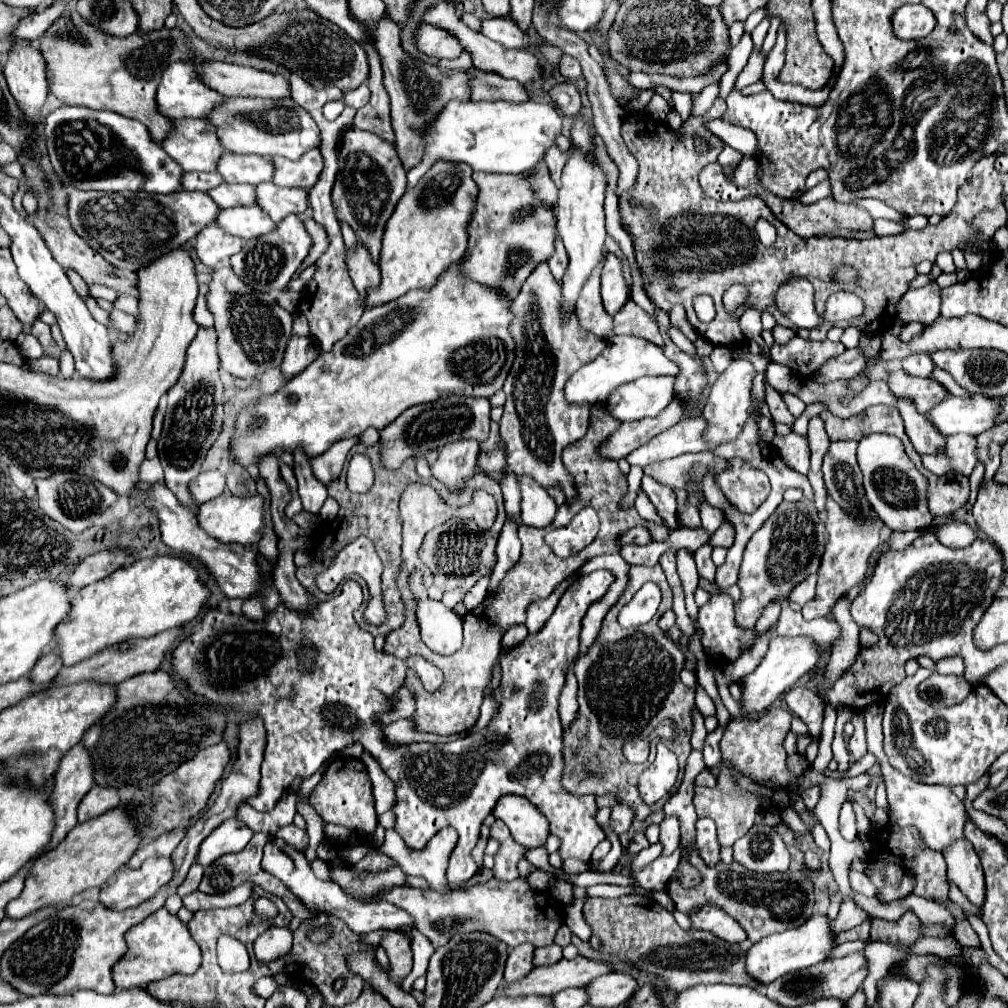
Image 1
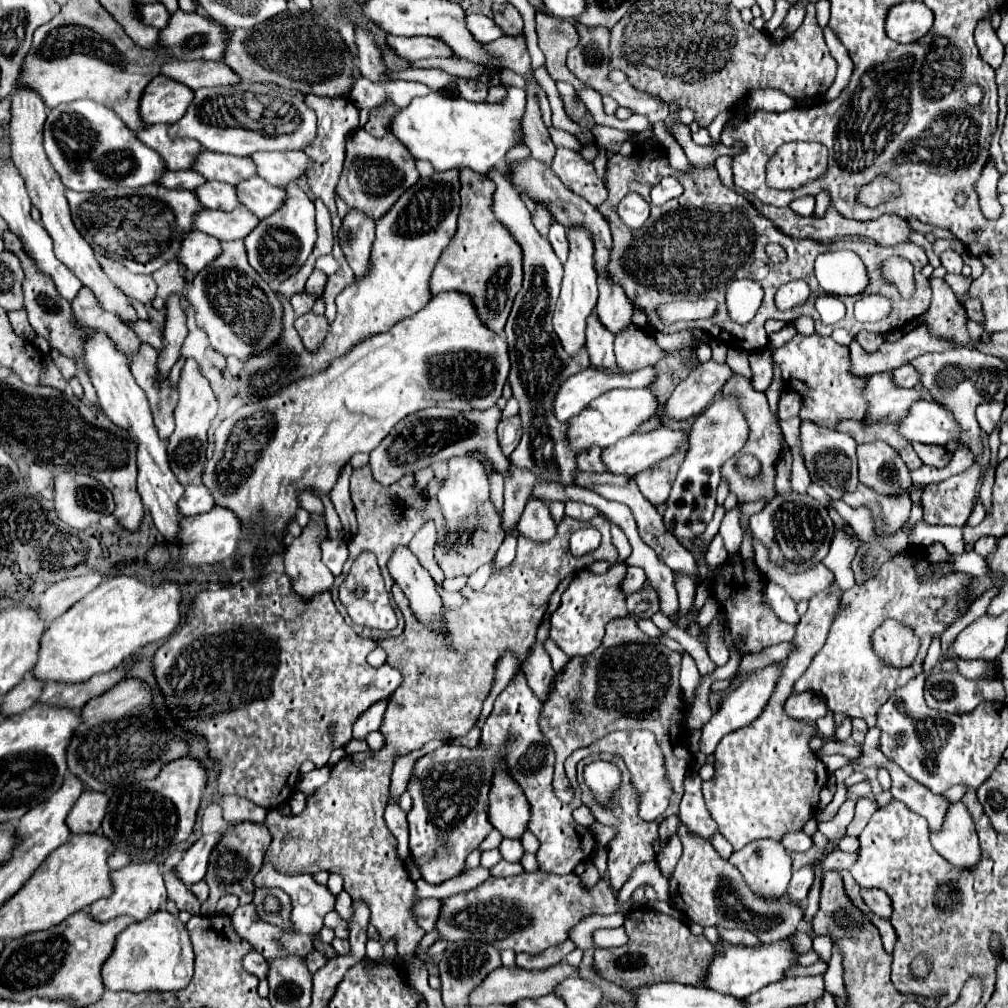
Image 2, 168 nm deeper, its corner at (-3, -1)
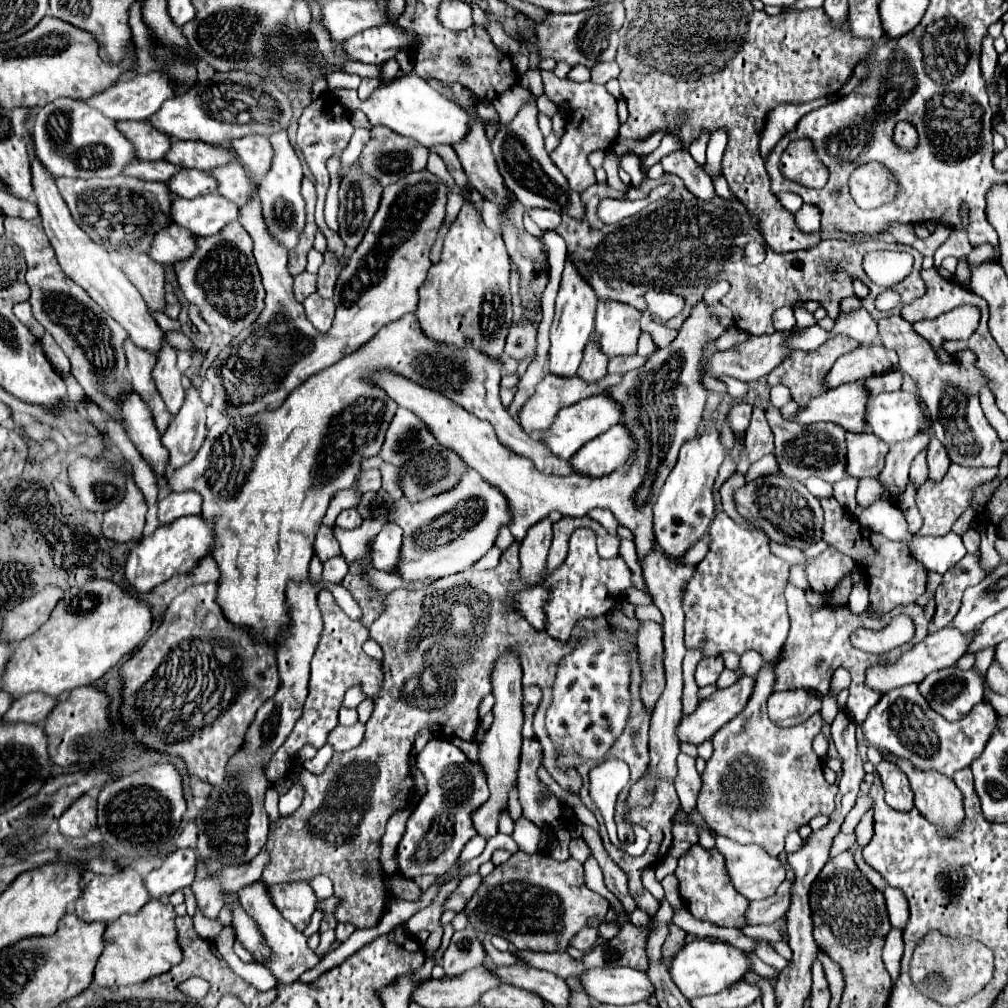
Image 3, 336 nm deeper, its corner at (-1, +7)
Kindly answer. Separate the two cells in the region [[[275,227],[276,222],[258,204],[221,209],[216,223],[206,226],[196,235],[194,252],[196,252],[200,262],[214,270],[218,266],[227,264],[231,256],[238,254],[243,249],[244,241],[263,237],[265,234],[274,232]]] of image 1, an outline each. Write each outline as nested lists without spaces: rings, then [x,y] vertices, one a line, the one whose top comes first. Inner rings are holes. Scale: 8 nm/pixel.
[[[258,204],[221,209],[216,224],[244,241],[263,237],[276,227],[276,222]]]
[[[212,223],[196,235],[194,243],[194,252],[200,262],[214,270],[227,264],[231,256],[238,254],[243,249],[244,240]]]

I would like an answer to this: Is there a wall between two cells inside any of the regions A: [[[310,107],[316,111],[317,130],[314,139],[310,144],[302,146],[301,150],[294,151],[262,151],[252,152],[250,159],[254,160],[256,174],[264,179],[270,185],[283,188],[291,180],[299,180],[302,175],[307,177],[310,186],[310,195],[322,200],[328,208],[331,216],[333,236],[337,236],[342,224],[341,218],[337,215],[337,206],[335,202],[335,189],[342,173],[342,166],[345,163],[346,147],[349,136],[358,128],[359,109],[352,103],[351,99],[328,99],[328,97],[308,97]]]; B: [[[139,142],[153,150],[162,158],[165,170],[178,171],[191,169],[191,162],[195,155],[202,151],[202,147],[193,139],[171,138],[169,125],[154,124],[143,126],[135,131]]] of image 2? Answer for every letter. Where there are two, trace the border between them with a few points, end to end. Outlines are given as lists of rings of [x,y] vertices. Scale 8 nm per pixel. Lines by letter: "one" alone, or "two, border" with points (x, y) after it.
A: two, border (301, 149), (310, 161), (305, 174)
B: one

